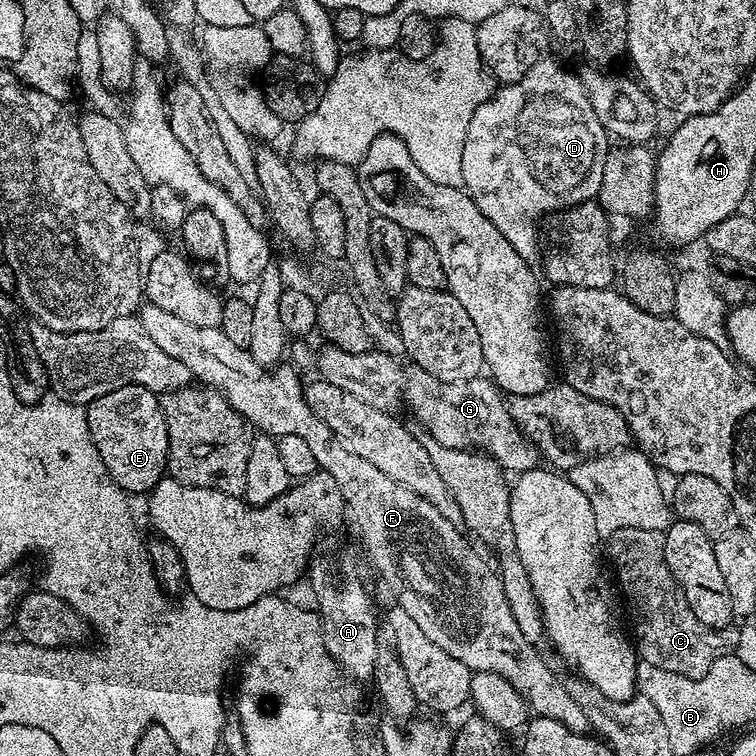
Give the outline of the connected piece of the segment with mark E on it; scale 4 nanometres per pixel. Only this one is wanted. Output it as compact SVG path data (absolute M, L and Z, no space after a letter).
M127 384L94 398L86 411L90 438L94 438L94 446L98 446L110 478L129 494L151 493L154 485L165 479L168 466L168 435L160 396L146 386Z

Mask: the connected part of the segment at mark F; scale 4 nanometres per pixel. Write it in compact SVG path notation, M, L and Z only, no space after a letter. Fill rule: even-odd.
M145 303L139 309L138 319L155 345L170 354L170 358L178 358L201 385L222 393L257 433L273 438L295 434L309 444L317 469L338 482L347 515L352 515L356 523L356 532L364 543L369 562L376 567L385 586L396 595L378 596L379 607L405 610L434 646L441 647L473 672L489 672L506 678L506 682L522 694L529 713L562 722L566 730L589 731L586 714L578 702L566 694L561 677L552 673L547 662L536 653L537 645L518 630L495 567L472 549L468 545L469 537L457 525L442 518L426 498L394 482L394 478L382 474L374 462L358 458L354 450L338 440L330 426L310 410L304 397L304 384L295 367L276 366L269 370L254 362L247 348L230 342L220 328L194 326L162 310L162 306Z

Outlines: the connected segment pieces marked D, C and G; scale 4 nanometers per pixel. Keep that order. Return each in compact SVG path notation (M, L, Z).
M541 58L537 60L534 67L526 70L526 78L522 78L513 84L497 87L493 91L492 97L486 102L482 102L478 106L478 110L474 110L462 146L462 158L460 159L462 188L473 200L474 206L478 206L478 210L482 210L482 214L486 214L486 218L490 218L490 222L494 222L494 226L498 226L502 238L506 238L506 242L510 242L510 246L514 246L514 250L518 250L518 254L523 260L532 262L535 261L536 251L540 248L540 236L536 233L536 219L539 216L544 216L547 212L560 214L567 209L575 208L584 200L599 197L604 163L610 151L608 143L610 143L610 137L607 130L602 126L602 122L598 122L598 114L594 114L594 106L589 97L588 89L584 86L583 79L579 75L575 76L570 69L563 68L556 60Z
M623 528L606 540L606 560L620 579L624 600L628 603L628 616L632 619L630 636L637 657L661 670L702 678L718 658L735 653L739 627L721 630L703 625L690 610L686 594L670 574L664 553L664 533L658 530Z
M324 346L320 352L319 375L334 386L342 386L342 390L354 394L354 398L362 398L366 406L374 406L379 412L392 412L400 403L404 403L416 415L417 422L425 428L423 431L433 436L439 444L447 448L482 450L491 460L498 462L498 466L503 468L505 473L528 472L541 463L540 453L524 437L524 433L520 431L514 418L508 412L505 397L487 375L481 374L469 380L451 384L434 378L434 374L426 374L426 370L421 368L415 366L403 368L396 359L395 355L379 350L347 352L341 348Z

